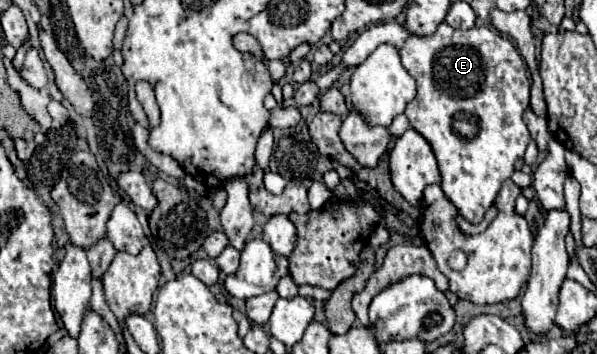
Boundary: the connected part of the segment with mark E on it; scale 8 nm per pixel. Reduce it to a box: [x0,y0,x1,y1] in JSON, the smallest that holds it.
[400,22,532,224]

